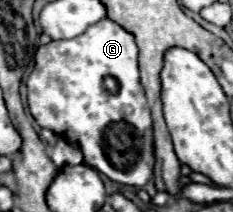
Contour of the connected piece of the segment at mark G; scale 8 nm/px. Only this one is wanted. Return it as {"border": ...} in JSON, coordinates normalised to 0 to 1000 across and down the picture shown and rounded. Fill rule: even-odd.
{"border":[[[438,90],[335,175],[172,212],[146,278],[155,307],[112,382],[112,410],[120,514],[155,580],[335,684],[361,731],[361,769],[455,825],[472,854],[558,882],[618,882],[661,797],[661,665],[644,505],[592,363],[592,222],[575,175],[489,99]]]}

